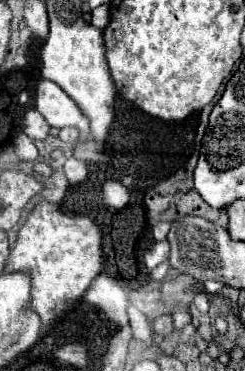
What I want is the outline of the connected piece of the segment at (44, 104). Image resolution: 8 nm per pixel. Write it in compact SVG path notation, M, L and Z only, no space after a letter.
M41 80L37 84L35 106L51 126L55 126L55 128L75 126L83 134L83 140L85 142L89 140L89 136L91 136L89 118L85 114L81 114L79 106L55 82Z

